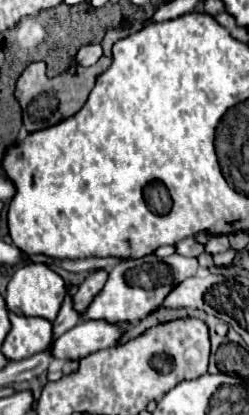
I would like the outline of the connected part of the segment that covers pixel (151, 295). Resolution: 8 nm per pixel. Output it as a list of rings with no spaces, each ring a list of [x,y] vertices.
[[[173,254],[167,258],[143,258],[143,260],[129,260],[129,262],[119,262],[107,278],[105,288],[97,294],[93,300],[91,308],[83,314],[83,320],[107,320],[107,322],[137,322],[145,318],[151,310],[155,310],[163,298],[189,276],[195,276],[199,270],[197,258],[187,258],[181,254]]]

